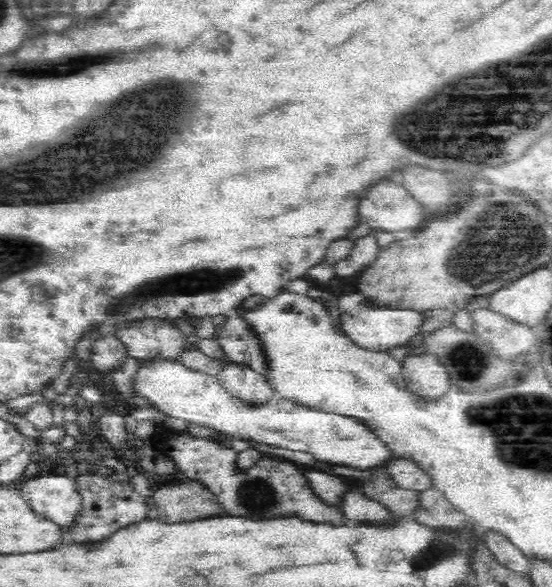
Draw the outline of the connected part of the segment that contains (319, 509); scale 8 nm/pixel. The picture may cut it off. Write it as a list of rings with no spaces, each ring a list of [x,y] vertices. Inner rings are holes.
[[[175,431],[175,434],[151,437],[160,451],[172,457],[178,469],[185,473],[189,481],[201,482],[211,493],[217,495],[219,505],[227,509],[231,517],[245,519],[279,519],[279,517],[297,517],[315,525],[345,525],[345,515],[341,509],[327,505],[310,486],[305,473],[297,469],[293,461],[262,455],[260,460],[244,472],[235,470],[236,452],[223,448],[205,438],[196,438],[187,432]],[[259,479],[259,481],[247,481]]]

